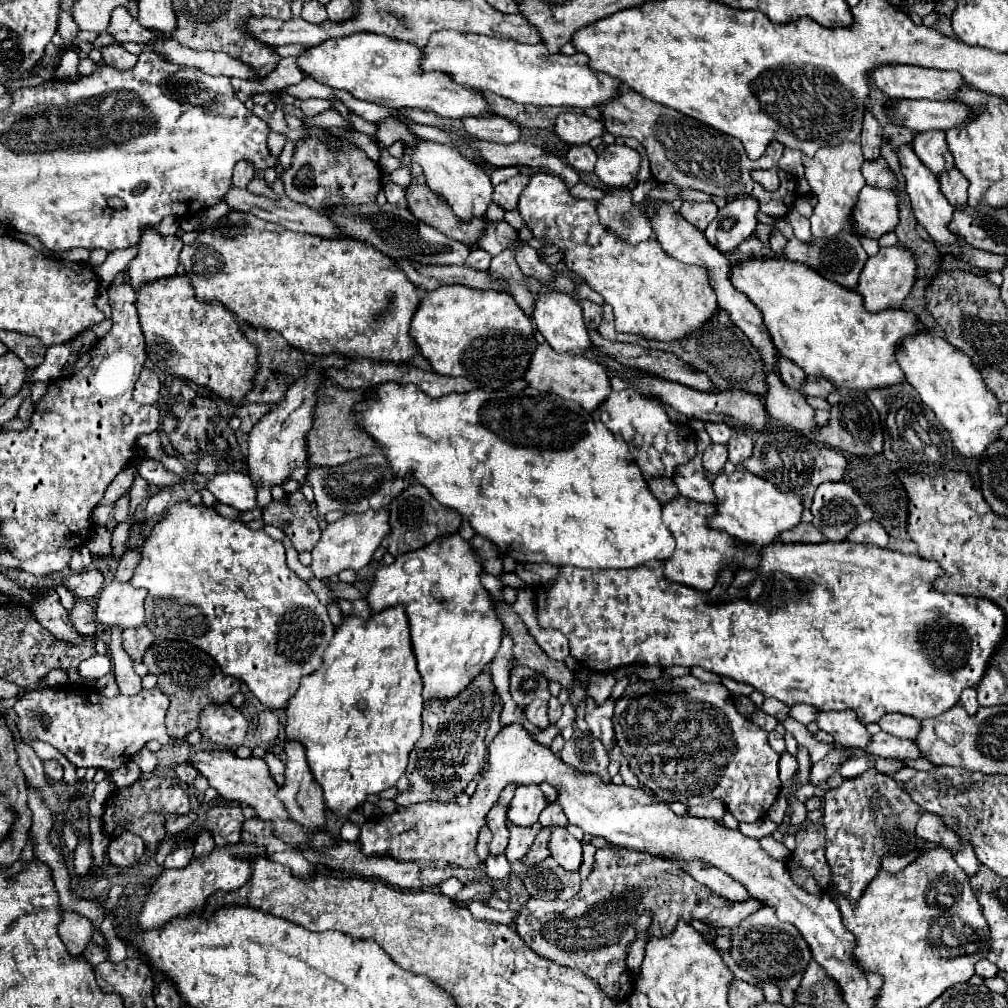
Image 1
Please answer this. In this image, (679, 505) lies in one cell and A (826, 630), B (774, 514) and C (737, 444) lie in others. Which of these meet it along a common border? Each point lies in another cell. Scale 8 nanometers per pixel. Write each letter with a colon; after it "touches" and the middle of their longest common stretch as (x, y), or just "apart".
A: touches (685, 584)
B: touches (724, 530)
C: apart

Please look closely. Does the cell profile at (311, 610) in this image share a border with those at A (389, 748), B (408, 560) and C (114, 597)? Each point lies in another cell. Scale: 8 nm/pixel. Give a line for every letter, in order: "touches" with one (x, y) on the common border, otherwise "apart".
A: touches (314, 671)
B: apart
C: touches (144, 599)

